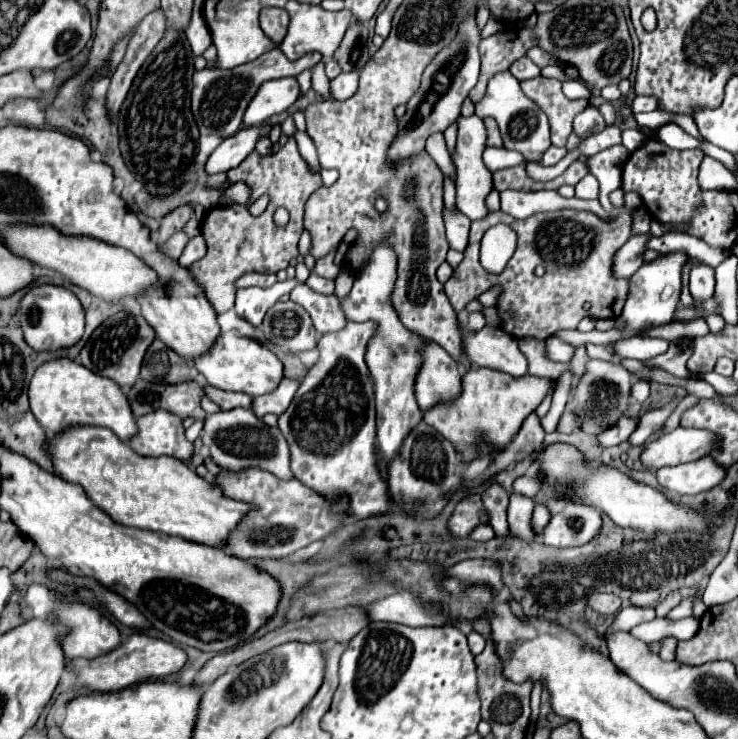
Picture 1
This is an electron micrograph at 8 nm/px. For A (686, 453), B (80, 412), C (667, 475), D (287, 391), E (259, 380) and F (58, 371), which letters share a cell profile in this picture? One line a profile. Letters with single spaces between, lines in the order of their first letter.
A
B F
C
D
E

